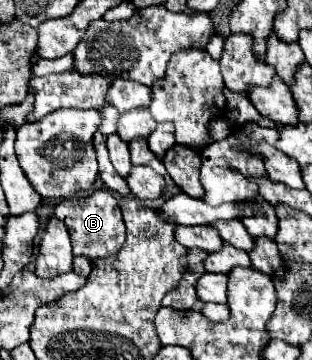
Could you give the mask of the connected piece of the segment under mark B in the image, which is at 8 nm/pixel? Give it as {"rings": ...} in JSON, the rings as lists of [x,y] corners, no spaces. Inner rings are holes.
{"rings":[[[99,189],[89,197],[67,197],[55,205],[55,215],[67,225],[73,245],[73,255],[85,255],[91,261],[113,255],[125,243],[125,223],[117,199],[107,189]]]}

